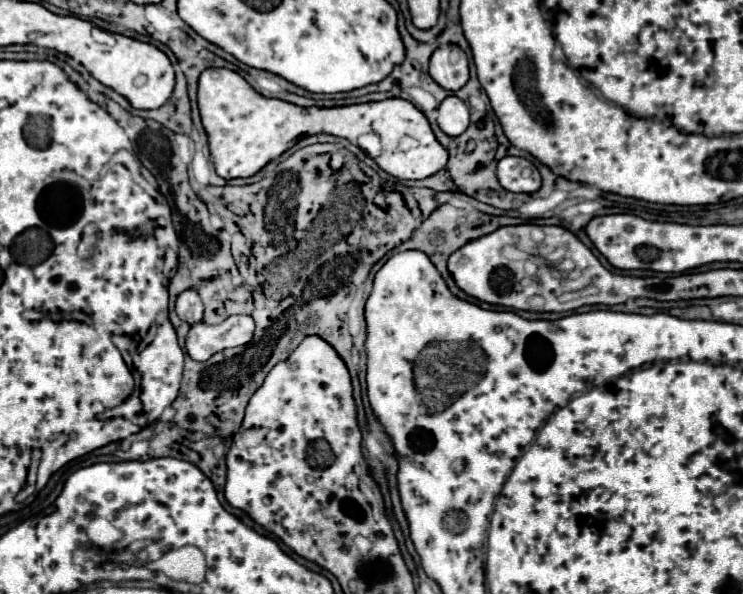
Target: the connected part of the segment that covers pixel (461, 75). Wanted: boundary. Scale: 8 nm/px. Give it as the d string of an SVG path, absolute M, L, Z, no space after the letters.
M457 44L437 48L429 62L429 74L439 86L453 92L459 90L469 80L467 54Z

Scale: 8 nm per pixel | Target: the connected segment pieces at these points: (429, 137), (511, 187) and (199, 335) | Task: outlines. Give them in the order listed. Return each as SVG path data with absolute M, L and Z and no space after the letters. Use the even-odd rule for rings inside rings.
M209 68L199 78L199 110L201 110L201 118L203 118L203 128L209 136L209 150L213 156L215 170L225 180L249 178L249 176L257 174L267 162L279 158L285 150L289 150L301 136L325 132L325 134L347 138L349 142L355 140L355 144L357 144L357 138L361 134L371 132L373 126L375 126L375 132L381 136L381 142L385 148L385 154L381 156L381 162L377 162L377 164L381 170L385 170L387 174L391 174L395 178L421 180L421 178L433 176L447 164L447 158L449 158L449 152L437 142L425 114L403 98L387 98L381 102L335 106L335 108L317 108L317 106L301 108L297 104L277 100L277 98L267 98L267 96L255 92L243 76L239 76L237 72L233 72L229 68ZM405 136L407 136L407 144L403 146L401 140Z
M501 158L497 164L497 178L509 192L537 192L541 188L541 174L527 158Z
M230 316L219 326L207 326L203 322L191 324L185 348L187 354L199 362L211 358L219 350L247 344L255 330L251 316Z

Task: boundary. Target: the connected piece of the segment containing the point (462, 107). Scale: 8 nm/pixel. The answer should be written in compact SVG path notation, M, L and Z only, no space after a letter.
M447 96L439 106L437 124L449 136L463 134L469 126L469 108L467 108L467 104L457 96Z

